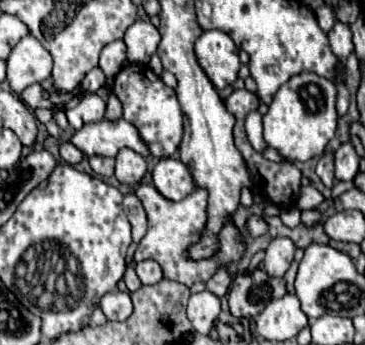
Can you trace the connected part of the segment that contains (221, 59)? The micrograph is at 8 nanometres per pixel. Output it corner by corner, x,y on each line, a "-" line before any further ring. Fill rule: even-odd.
217,29
203,31
195,41
195,57
215,89
233,85
239,73
239,53
233,39

